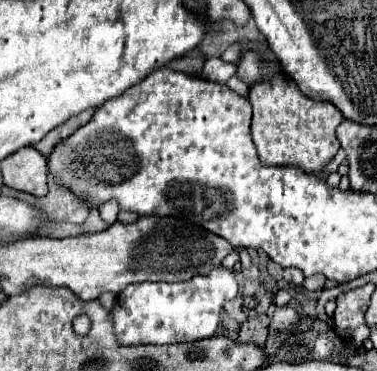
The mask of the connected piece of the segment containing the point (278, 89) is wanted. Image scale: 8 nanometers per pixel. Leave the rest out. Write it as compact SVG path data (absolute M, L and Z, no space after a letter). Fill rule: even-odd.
M278 75L250 87L252 141L262 165L292 165L306 173L322 171L338 153L336 127L342 121L340 109L330 101L306 97L288 75Z

